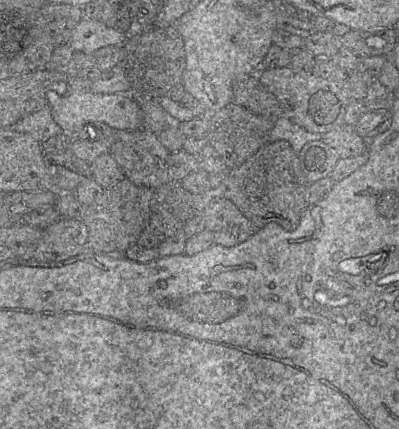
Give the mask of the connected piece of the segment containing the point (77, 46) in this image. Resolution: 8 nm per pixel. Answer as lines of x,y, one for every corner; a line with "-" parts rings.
83,18
75,27
68,45
74,52
93,54
105,46
123,47
127,39
128,36
99,21

